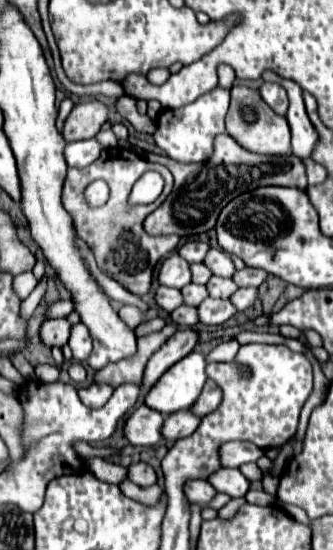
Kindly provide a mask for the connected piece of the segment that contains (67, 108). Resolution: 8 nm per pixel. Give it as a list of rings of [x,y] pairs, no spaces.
[[[67,97],[66,99],[64,99],[64,101],[62,101],[62,103],[60,103],[58,109],[56,126],[60,133],[62,133],[64,121],[66,121],[66,118],[70,114],[71,110],[72,110],[72,101],[70,100],[70,98]]]

